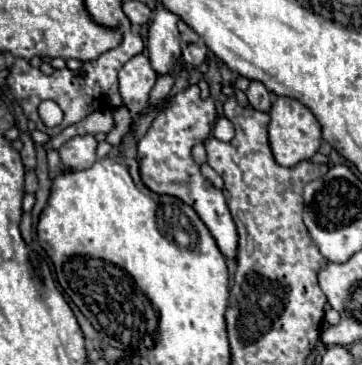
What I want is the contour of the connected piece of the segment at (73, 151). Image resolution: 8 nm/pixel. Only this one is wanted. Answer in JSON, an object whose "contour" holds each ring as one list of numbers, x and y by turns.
{"contour":[[92,134,74,136,60,148,60,158,66,168,84,170,96,162,96,138]]}

